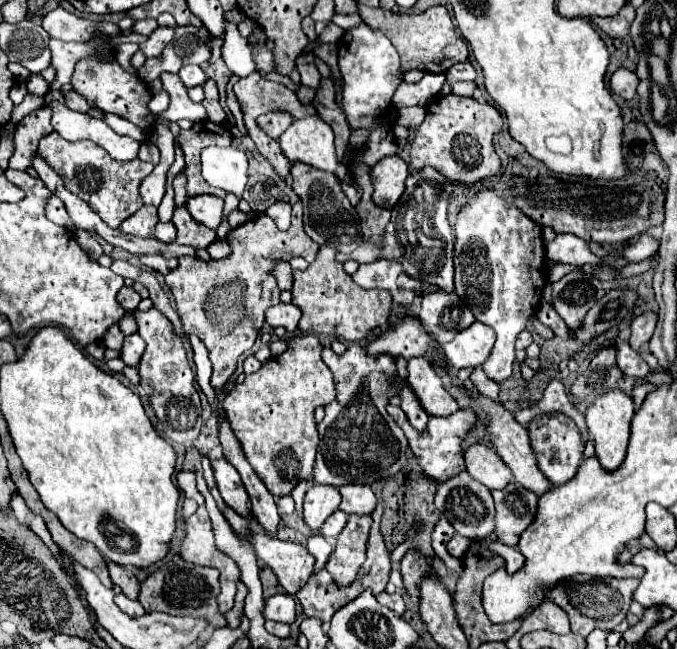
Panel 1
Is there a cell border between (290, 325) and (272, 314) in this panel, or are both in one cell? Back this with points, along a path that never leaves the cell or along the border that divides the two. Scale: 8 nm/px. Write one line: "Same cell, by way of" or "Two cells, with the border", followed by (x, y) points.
Same cell, by way of (283, 319)

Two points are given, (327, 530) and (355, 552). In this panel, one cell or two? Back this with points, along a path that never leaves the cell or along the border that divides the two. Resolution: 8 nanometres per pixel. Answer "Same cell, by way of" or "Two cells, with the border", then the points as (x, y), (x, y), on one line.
Two cells, with the border (334, 542), (335, 539), (337, 539), (337, 537), (340, 535), (340, 532), (342, 532), (342, 530), (344, 529), (344, 526), (346, 526), (349, 515)

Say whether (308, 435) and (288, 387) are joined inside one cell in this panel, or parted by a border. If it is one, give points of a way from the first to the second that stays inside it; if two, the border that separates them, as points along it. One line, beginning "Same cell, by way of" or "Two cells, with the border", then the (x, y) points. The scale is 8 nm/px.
Same cell, by way of (310, 400)

